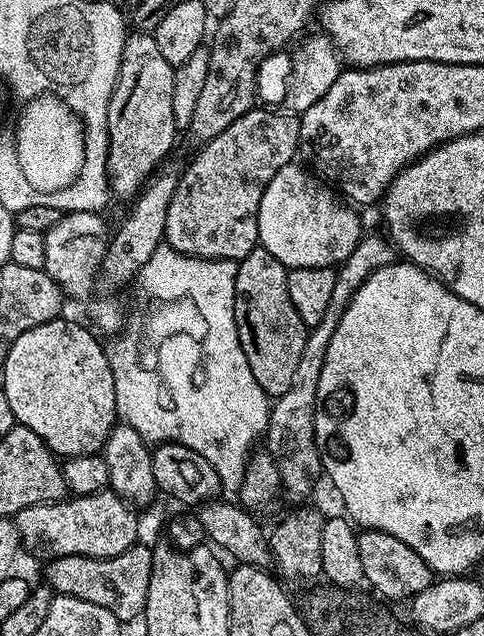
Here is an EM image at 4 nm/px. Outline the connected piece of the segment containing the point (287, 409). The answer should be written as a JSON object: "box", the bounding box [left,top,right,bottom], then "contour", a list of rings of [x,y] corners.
{"box":[265,234,397,501],"contour":[[[368,234],[360,238],[359,244],[345,262],[340,263],[335,272],[333,297],[329,300],[329,309],[325,309],[325,317],[319,324],[310,328],[305,341],[305,353],[301,353],[301,361],[297,365],[293,381],[289,389],[281,393],[271,404],[271,416],[267,422],[265,450],[271,454],[277,465],[279,485],[284,496],[295,501],[303,501],[307,494],[319,483],[319,475],[324,474],[323,462],[315,444],[315,402],[317,401],[317,381],[321,381],[321,365],[325,365],[325,349],[329,349],[329,341],[353,297],[353,293],[377,269],[396,262],[397,252],[386,238]]]}

